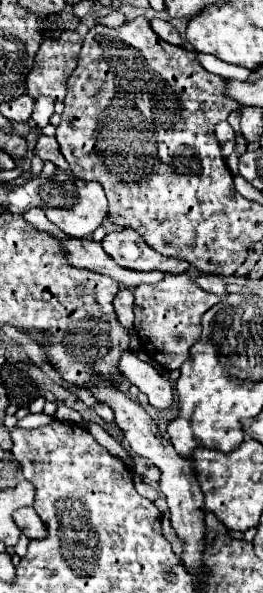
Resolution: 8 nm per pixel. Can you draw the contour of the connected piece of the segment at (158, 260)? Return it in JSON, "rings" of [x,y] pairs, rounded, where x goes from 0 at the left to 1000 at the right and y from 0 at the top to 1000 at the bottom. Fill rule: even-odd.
{"rings":[[[441,388],[388,405],[388,418],[426,432],[426,438],[487,455],[570,459],[608,455],[631,462],[692,462],[722,455],[722,445],[669,435],[631,435],[578,422],[525,391]]]}

